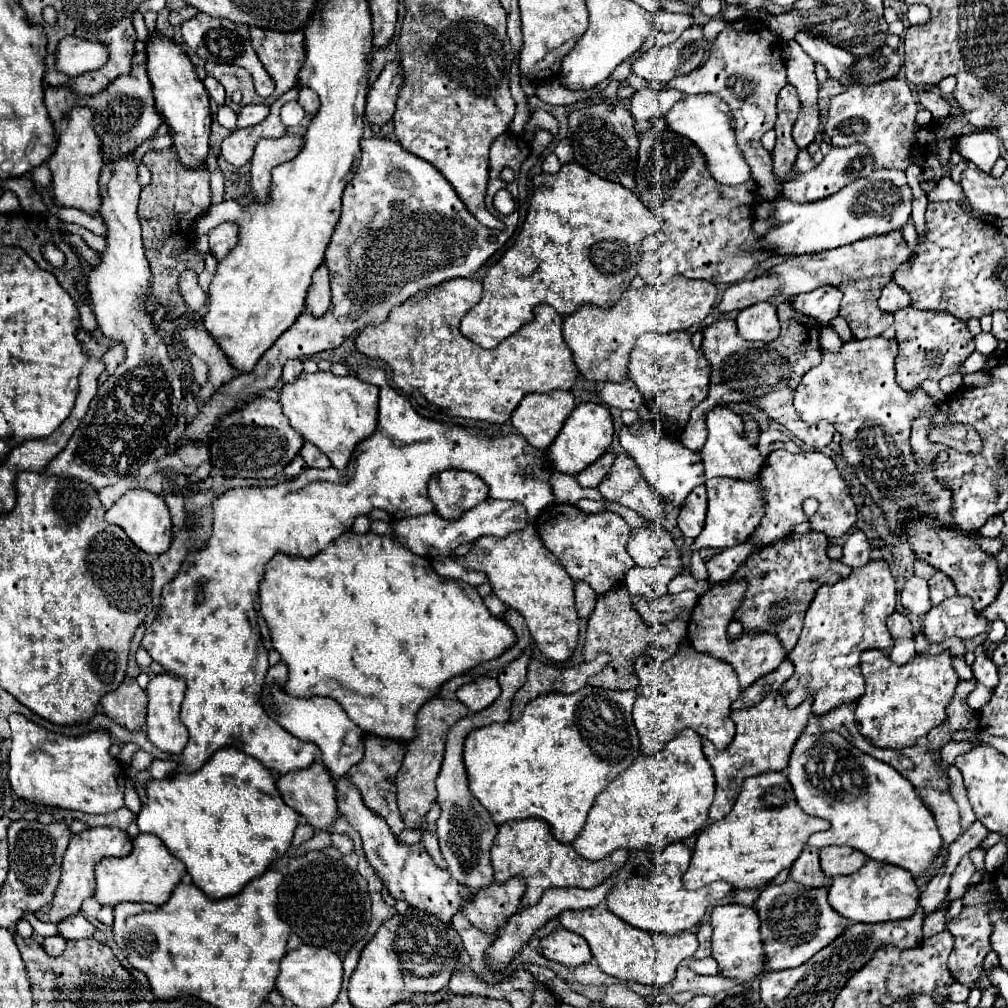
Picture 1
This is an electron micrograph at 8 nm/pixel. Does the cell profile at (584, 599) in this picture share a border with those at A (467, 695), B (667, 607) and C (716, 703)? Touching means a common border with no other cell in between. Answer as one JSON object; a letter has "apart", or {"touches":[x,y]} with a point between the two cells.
{"A":"apart","B":"apart","C":"apart"}

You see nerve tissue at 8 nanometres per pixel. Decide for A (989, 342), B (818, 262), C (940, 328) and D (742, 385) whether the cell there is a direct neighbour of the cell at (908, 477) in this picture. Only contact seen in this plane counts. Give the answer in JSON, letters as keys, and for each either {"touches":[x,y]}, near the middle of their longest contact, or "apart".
{"A":"apart","B":{"touches":[867,337]},"C":{"touches":[895,372]},"D":{"touches":[795,390]}}

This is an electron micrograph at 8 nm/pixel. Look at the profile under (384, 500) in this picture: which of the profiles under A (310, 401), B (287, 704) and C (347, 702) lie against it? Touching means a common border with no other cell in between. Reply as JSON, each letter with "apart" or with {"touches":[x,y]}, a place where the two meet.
{"A":{"touches":[370,435]},"B":{"touches":[284,727]},"C":{"touches":[297,556]}}

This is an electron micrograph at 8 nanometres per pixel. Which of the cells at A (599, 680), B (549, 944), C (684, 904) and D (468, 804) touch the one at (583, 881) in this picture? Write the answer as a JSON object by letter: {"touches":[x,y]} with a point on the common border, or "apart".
{"A":"apart","B":"apart","C":{"touches":[623,866]},"D":{"touches":[490,855]}}

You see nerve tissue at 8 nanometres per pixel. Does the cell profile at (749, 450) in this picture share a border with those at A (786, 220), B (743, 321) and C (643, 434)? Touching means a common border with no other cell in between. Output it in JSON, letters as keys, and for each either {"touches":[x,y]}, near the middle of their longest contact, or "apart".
{"A":"apart","B":"apart","C":{"touches":[703,468]}}

